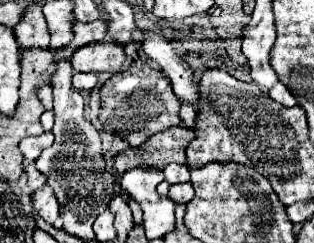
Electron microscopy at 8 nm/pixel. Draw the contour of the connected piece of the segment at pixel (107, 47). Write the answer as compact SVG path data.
M111 40L81 46L71 58L75 72L95 72L95 74L97 72L115 74L121 70L123 62L125 62L123 48Z

